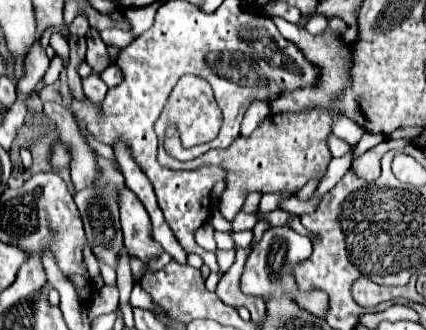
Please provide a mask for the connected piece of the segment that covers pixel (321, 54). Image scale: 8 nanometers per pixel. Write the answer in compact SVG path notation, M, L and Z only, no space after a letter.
M272 16L271 17L283 37L297 45L305 54L307 60L320 70L321 86L315 88L299 88L292 92L284 92L280 94L270 104L270 112L272 115L286 112L300 112L307 108L331 108L333 102L345 92L345 88L349 88L349 78L347 78L347 62L351 60L351 50L339 37L335 34L311 35L307 30L300 30L296 24L292 24L285 19Z

